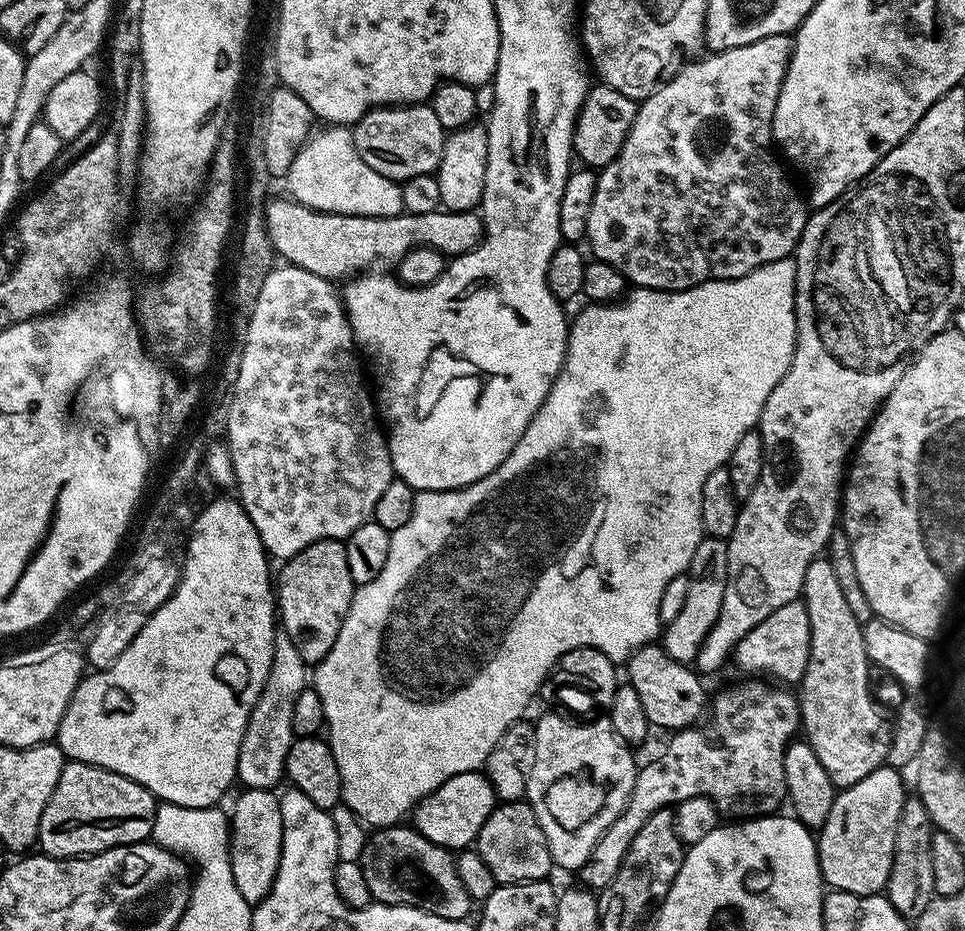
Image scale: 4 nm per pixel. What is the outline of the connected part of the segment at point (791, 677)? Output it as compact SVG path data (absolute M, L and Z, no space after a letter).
M803 599L786 602L786 606L778 606L770 618L758 622L742 642L738 642L734 653L734 664L742 671L748 672L752 678L771 678L788 686L799 685L806 674L806 662L810 656L810 618L806 614Z

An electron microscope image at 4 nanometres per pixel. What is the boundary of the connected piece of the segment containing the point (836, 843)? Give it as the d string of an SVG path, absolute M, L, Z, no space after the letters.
M891 766L875 768L862 782L837 791L834 806L830 806L830 818L818 829L818 851L820 854L820 875L829 889L849 892L859 896L879 896L888 887L890 866L894 858L894 838L900 816L904 813L904 780L899 771Z

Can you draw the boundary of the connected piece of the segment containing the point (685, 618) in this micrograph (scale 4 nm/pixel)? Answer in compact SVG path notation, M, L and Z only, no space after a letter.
M705 535L698 542L698 550L694 550L694 558L690 558L687 570L686 602L682 610L678 610L678 618L674 622L663 625L662 647L674 662L691 665L700 653L706 634L710 634L710 626L717 621L718 610L722 608L722 594L726 594L726 558L728 557L727 539Z

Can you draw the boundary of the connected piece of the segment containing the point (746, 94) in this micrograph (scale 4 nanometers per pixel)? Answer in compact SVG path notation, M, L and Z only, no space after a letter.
M787 35L771 36L762 38L758 42L750 42L746 46L708 54L705 60L700 60L697 64L686 65L673 80L665 79L656 91L646 97L637 107L632 129L628 131L628 136L624 139L622 150L605 168L599 169L596 178L594 202L590 206L590 218L586 222L586 244L592 247L591 255L595 259L614 266L614 270L623 274L629 285L638 288L675 290L701 284L703 280L733 280L750 274L752 269L758 266L778 262L795 253L796 243L800 241L800 235L804 229L806 204L801 193L799 196L795 186L784 177L783 166L785 165L781 163L777 153L772 149L774 106L778 102L780 87L788 69L788 59L792 56L792 46L793 41Z

